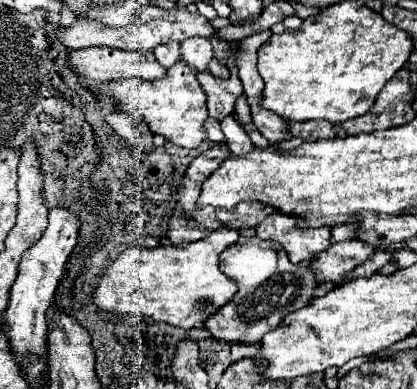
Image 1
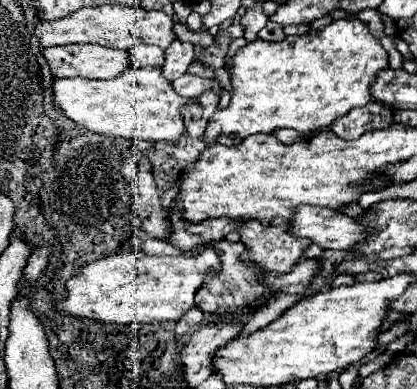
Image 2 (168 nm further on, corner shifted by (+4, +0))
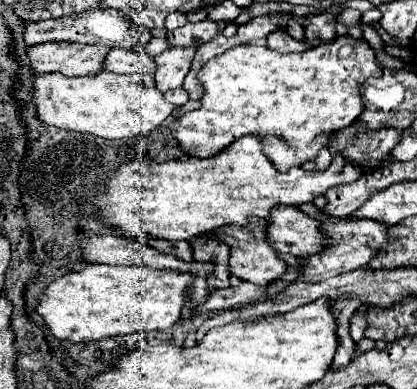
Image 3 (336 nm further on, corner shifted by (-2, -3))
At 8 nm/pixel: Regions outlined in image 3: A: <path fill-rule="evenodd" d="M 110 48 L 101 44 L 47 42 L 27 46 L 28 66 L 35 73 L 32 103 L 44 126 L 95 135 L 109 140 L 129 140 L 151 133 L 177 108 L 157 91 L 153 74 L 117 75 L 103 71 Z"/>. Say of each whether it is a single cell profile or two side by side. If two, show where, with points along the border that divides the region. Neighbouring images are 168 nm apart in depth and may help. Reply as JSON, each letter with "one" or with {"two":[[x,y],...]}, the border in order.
{"A":{"two":[[102,71],[99,70],[95,73],[76,76],[57,71],[35,74]]}}

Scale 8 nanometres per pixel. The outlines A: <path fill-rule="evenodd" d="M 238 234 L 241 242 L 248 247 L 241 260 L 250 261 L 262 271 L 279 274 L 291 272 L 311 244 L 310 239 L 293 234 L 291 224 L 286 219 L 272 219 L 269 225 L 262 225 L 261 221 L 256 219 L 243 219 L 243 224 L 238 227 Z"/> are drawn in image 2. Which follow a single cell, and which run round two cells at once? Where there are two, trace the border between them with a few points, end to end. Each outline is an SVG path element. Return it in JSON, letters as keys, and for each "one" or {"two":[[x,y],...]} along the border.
{"A":"one"}

